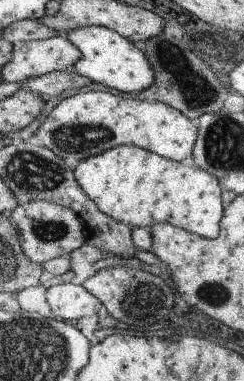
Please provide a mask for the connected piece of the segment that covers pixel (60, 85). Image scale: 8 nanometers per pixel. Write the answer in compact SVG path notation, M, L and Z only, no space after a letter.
M69 69L29 78L29 80L22 82L25 88L37 92L37 95L45 94L45 96L51 96L51 98L59 96L63 92L69 92L69 90L85 88L85 86L90 86L91 83L92 81L89 78L79 76Z

